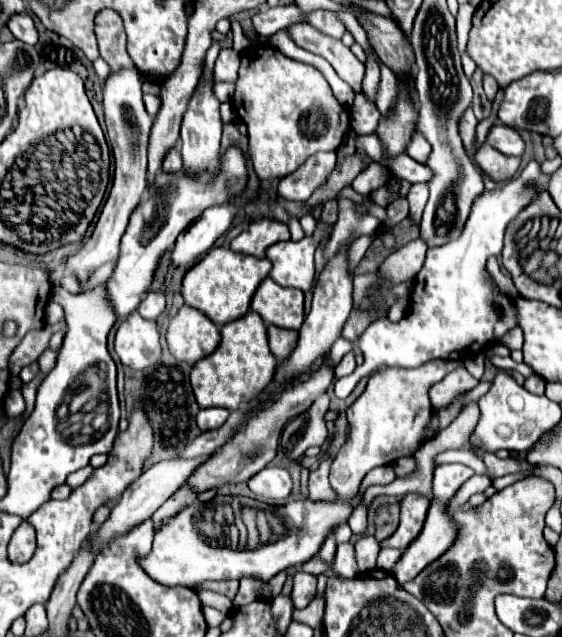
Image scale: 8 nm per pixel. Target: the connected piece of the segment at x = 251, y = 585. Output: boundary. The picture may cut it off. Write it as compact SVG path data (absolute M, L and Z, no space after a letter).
M243 578L241 580L241 586L239 586L239 592L237 596L233 598L233 604L235 606L245 606L253 600L257 600L257 590L263 586L263 582L255 580L255 578Z

